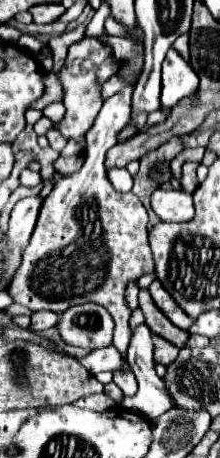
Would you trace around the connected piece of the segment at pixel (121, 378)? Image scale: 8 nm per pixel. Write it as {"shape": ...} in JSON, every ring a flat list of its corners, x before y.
{"shape":[[114,371,114,383,124,391,126,397,132,397,136,393,136,377,132,375,132,371]]}

